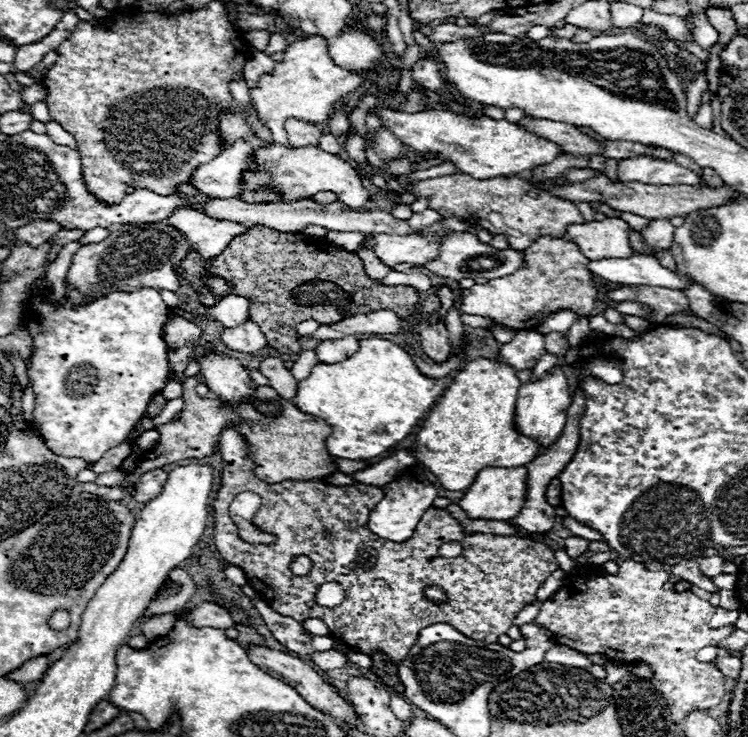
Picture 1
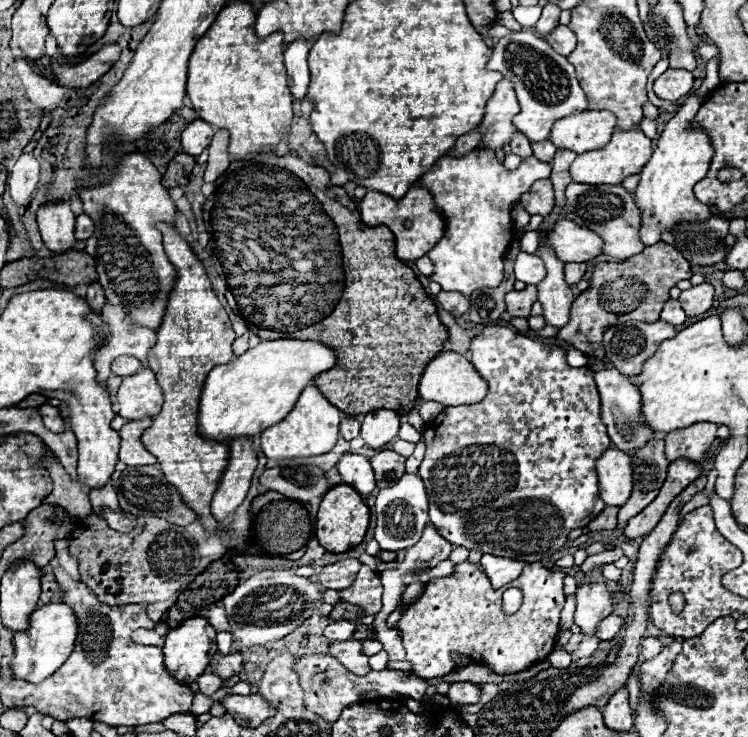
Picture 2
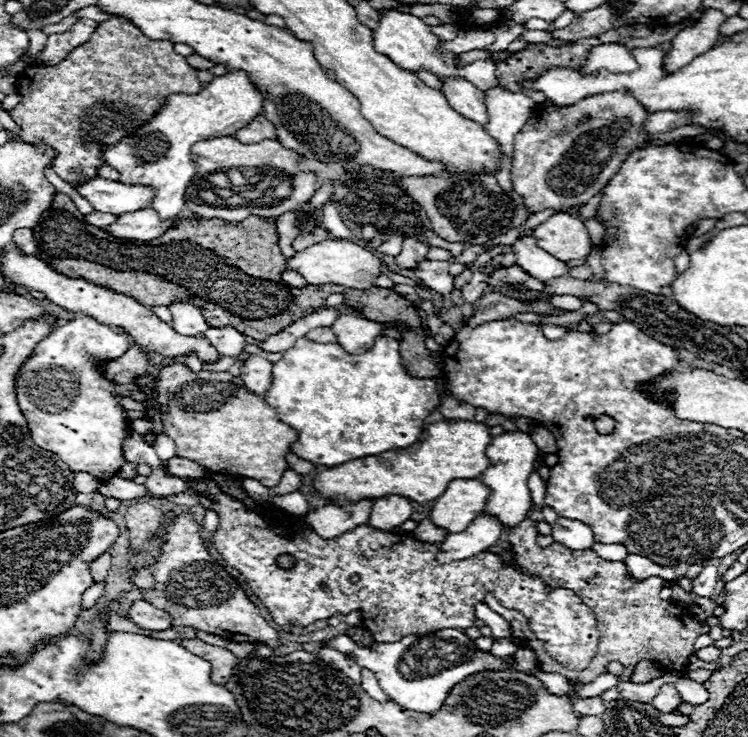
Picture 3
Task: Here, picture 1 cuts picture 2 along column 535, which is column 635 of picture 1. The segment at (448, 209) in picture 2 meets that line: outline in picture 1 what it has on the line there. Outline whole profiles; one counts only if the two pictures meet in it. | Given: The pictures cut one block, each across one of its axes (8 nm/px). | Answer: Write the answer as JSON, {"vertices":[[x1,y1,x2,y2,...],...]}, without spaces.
{"vertices":[[638,156,638,158,622,160,618,164,618,180,652,184,652,186,674,186,674,184,696,186,702,182,702,178,696,172,676,164,674,160,666,162,652,156]]}

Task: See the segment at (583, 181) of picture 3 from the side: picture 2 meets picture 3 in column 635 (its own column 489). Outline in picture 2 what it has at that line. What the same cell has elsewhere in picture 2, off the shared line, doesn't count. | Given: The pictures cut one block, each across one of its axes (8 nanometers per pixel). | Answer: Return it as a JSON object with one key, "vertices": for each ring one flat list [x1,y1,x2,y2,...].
{"vertices":[[502,80,492,98,486,102,486,114,484,120,480,122,478,130,480,130,480,146,484,150,500,150,506,144,512,142,514,134,518,132,516,126,512,126,512,118,520,112,520,106,516,102,516,94,514,88,510,84,510,80]]}

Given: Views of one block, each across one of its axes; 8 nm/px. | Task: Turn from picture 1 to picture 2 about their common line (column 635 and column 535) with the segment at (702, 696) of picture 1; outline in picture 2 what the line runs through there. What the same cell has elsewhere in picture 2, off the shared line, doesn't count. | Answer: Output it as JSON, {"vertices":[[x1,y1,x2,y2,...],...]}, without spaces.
{"vertices":[[462,562,454,566,454,572,444,578,432,578,426,584,422,596,412,602,406,612,402,612,400,620,396,622,396,630,402,636,404,648,408,652,408,660,412,662,412,670,420,678,438,678,446,676,456,668,454,654,464,654,474,660,480,660,482,664,490,666,494,674,506,676,516,674,526,668,530,668,536,660,544,660,556,646,556,638,560,632,560,612,564,606,564,572,552,572,542,566,542,562,526,564,520,578,510,582,508,586,522,590,522,606,516,614,504,614,502,612,502,594,492,590,488,576,476,562]]}

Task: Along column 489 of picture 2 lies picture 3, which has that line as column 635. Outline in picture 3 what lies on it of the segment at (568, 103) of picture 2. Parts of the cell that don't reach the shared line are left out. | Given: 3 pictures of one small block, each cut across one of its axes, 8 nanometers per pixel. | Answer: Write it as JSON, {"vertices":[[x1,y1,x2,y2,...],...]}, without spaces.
{"vertices":[[602,44,590,52,586,64,580,70,592,72,598,68,606,68,610,72,632,72,632,70,636,70,636,66,638,64,630,56,628,48,616,46,616,44]]}

